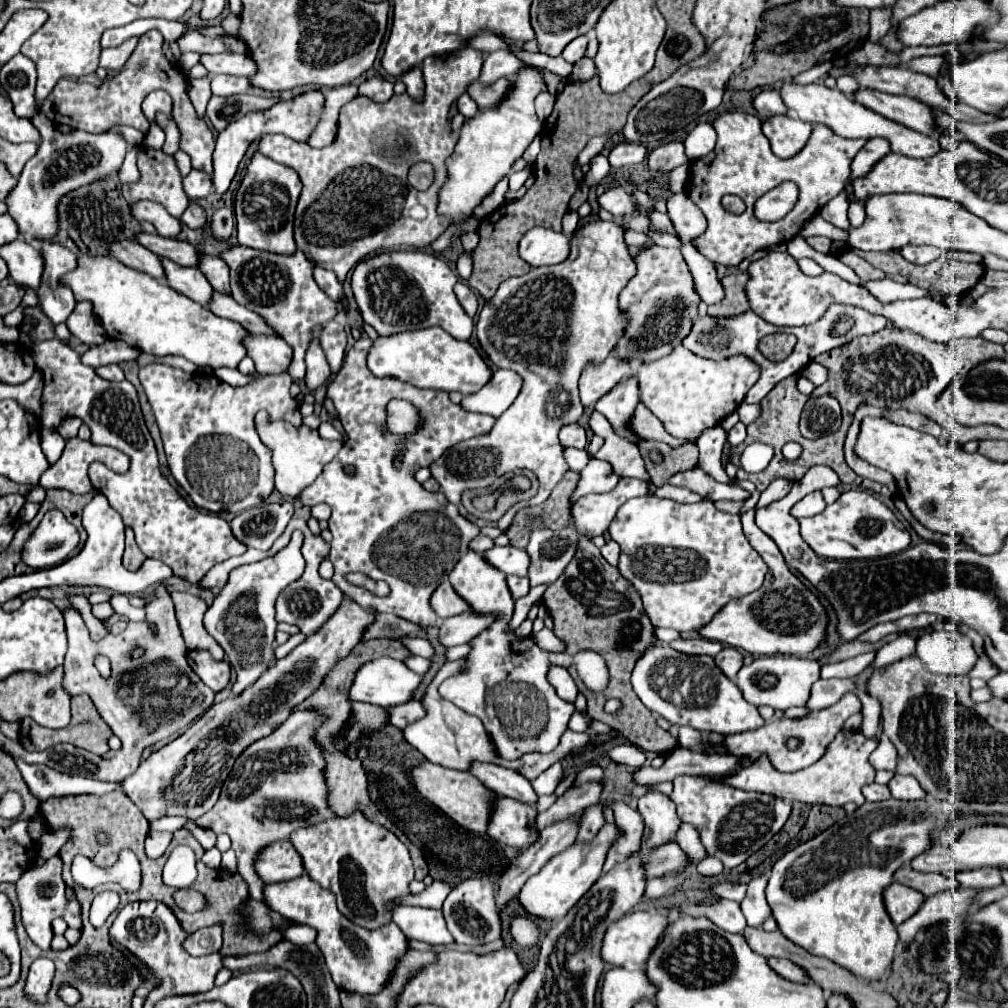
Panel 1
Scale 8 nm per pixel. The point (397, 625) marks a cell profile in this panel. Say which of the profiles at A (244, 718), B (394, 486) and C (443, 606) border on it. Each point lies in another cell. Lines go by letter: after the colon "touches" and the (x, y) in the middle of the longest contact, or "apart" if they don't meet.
A: touches (369, 626)
B: touches (401, 618)
C: apart

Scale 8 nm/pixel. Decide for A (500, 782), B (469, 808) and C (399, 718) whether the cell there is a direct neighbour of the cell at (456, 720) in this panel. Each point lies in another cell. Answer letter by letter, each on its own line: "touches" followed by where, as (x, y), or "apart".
A: touches (475, 761)
B: touches (446, 766)
C: touches (418, 718)

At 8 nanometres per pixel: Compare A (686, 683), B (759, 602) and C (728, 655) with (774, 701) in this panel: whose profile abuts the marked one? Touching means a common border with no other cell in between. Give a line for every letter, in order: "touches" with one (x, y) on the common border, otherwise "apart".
A: touches (742, 694)
B: touches (781, 654)
C: touches (737, 672)

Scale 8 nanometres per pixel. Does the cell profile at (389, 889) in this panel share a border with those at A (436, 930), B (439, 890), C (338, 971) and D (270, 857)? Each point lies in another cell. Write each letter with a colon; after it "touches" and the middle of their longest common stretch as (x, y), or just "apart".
A: touches (390, 913)
B: touches (398, 897)
C: touches (339, 910)
D: touches (298, 854)

